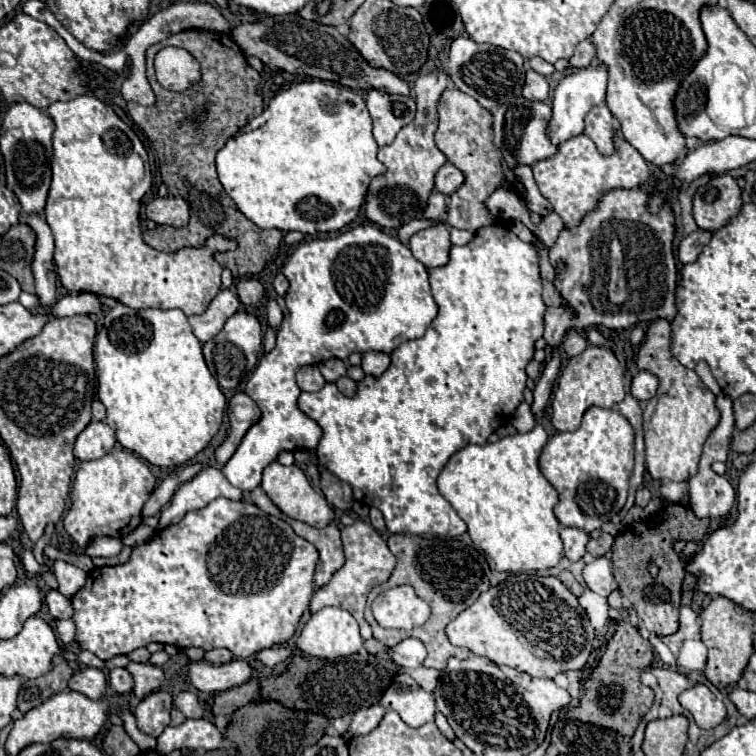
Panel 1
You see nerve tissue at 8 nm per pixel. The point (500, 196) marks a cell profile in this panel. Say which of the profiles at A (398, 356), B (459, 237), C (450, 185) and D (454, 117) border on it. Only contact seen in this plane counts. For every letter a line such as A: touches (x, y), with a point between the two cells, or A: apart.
A: touches (503, 220)
B: apart
C: apart
D: touches (488, 208)

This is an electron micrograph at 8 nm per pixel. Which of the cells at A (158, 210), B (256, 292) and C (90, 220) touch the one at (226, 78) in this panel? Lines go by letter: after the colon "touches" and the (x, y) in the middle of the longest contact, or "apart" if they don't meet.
A: touches (189, 213)
B: touches (249, 276)
C: touches (167, 251)

